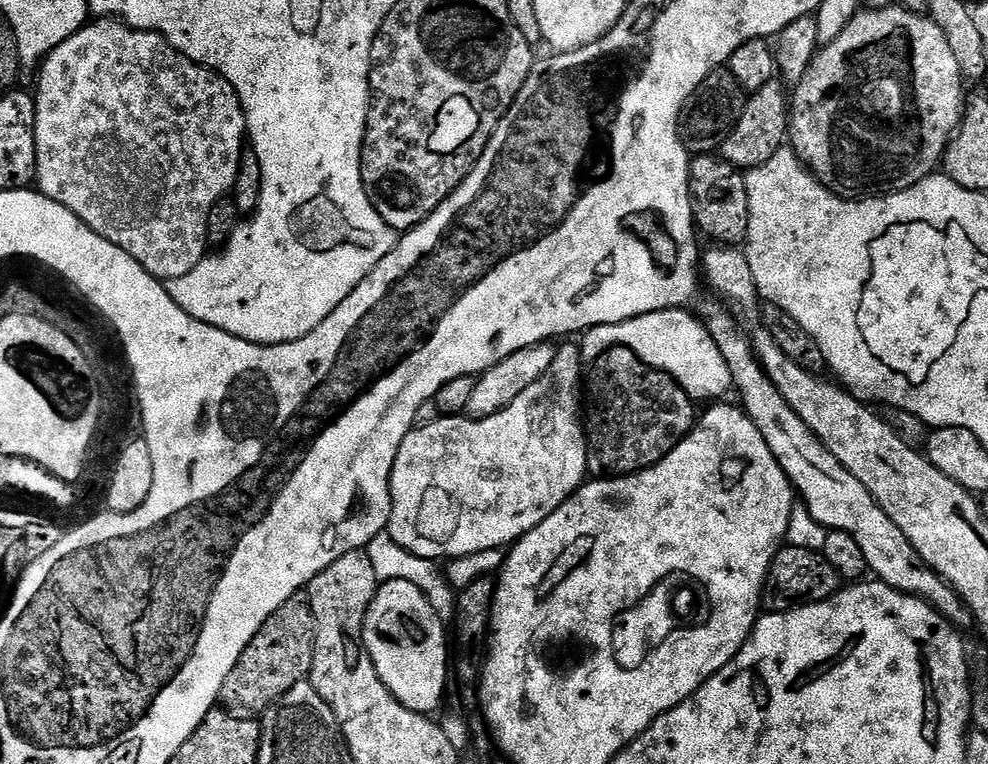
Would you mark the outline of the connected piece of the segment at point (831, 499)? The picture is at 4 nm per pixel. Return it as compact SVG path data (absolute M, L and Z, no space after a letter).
M723 303L708 304L704 308L703 319L706 321L708 333L714 338L718 350L722 350L722 358L726 358L726 366L730 366L730 378L735 395L740 395L739 403L742 410L758 426L758 434L762 434L762 439L766 441L766 446L770 446L770 454L782 466L786 478L791 482L795 495L802 499L802 506L810 510L814 522L818 522L823 528L833 532L845 532L858 542L859 549L866 556L868 572L871 573L879 583L888 584L894 590L904 592L907 596L917 596L920 600L925 600L933 608L939 610L947 620L952 621L957 626L963 626L970 620L970 613L964 607L964 601L940 579L940 576L933 568L929 568L919 554L910 546L910 542L894 526L894 522L878 506L878 502L822 446L819 438L790 410L786 398L778 394L774 382L765 374L760 367L755 352L750 347L750 340L736 329L736 320L727 312L729 309Z

